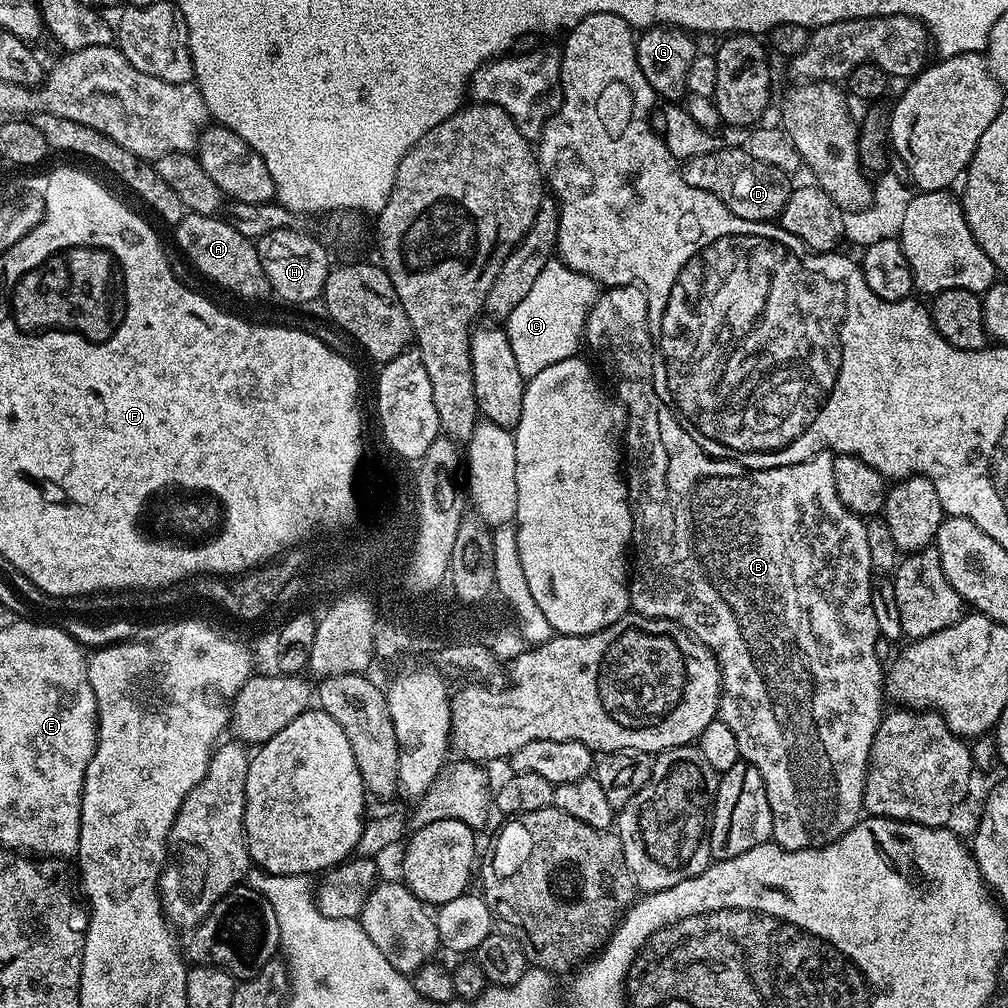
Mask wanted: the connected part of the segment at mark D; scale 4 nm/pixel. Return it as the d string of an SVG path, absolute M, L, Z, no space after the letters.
M722 148L704 156L692 157L683 161L680 173L690 186L706 190L706 194L714 194L714 198L738 214L738 218L747 220L775 221L794 187L793 181L788 181L791 180L789 173L766 166L766 162L758 162L744 148Z

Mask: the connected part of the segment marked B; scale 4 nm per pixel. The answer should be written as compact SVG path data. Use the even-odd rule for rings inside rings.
M635 284L612 286L597 295L594 306L586 318L583 343L586 345L586 348L589 348L589 350L596 355L597 361L595 360L595 363L598 365L598 368L598 363L600 363L601 368L599 368L599 371L601 373L604 371L605 374L616 383L614 396L615 399L623 404L624 415L626 417L626 427L622 437L622 444L626 449L627 456L626 483L628 486L628 503L632 506L632 544L634 545L634 563L630 568L631 576L628 585L628 602L631 611L637 616L649 616L655 620L674 621L675 624L687 630L693 638L703 642L716 656L716 661L720 664L720 706L718 709L718 719L726 722L726 726L730 726L730 730L734 734L734 739L738 741L741 761L745 764L758 766L758 774L762 774L764 785L766 786L766 798L770 802L770 810L772 811L772 840L774 843L776 843L778 847L785 848L791 852L794 850L806 850L807 848L821 848L827 844L832 844L838 838L842 838L842 834L850 831L862 818L862 813L864 812L864 783L866 782L866 774L868 773L868 759L870 758L870 750L874 742L874 734L878 730L881 715L886 708L886 693L884 691L886 672L882 664L880 668L880 656L876 653L876 643L881 643L882 637L878 630L878 618L874 618L874 606L872 605L874 569L870 562L870 546L866 543L866 530L868 529L868 525L861 517L854 515L842 502L842 498L838 496L838 489L834 484L833 453L825 450L814 454L808 460L803 460L790 466L778 466L777 468L747 468L733 460L719 460L716 456L706 455L702 450L702 446L698 446L698 442L694 442L694 438L690 438L690 434L686 434L686 430L680 425L672 409L666 406L666 402L662 402L658 398L658 394L654 390L654 366L656 365L658 353L655 344L652 342L650 330L648 329L648 296L643 288Z

